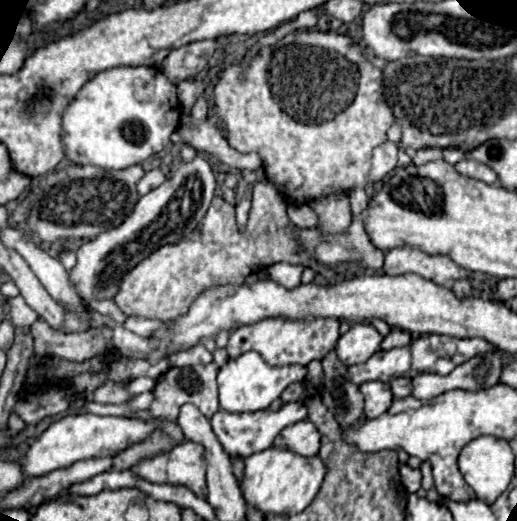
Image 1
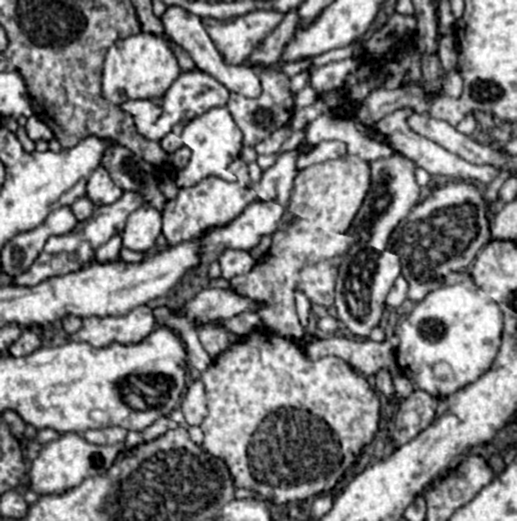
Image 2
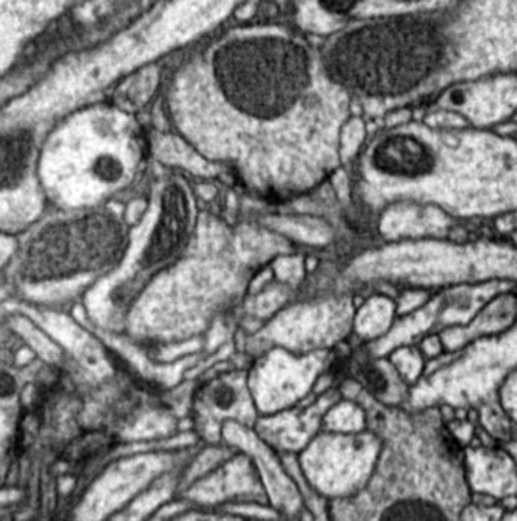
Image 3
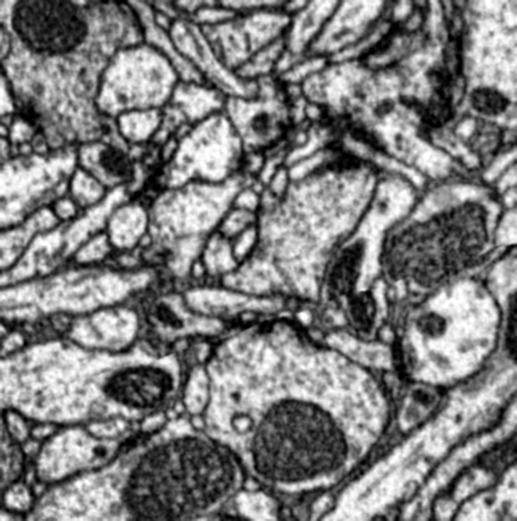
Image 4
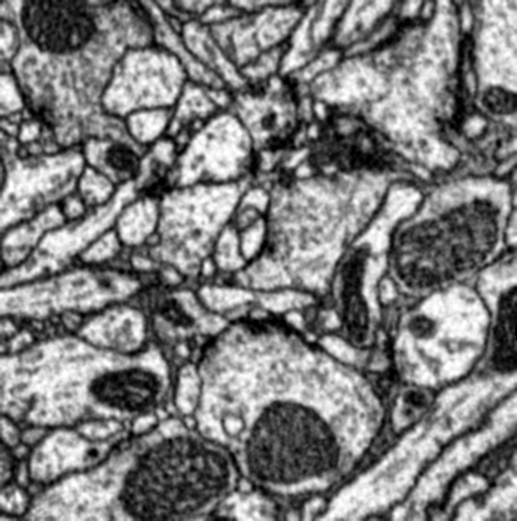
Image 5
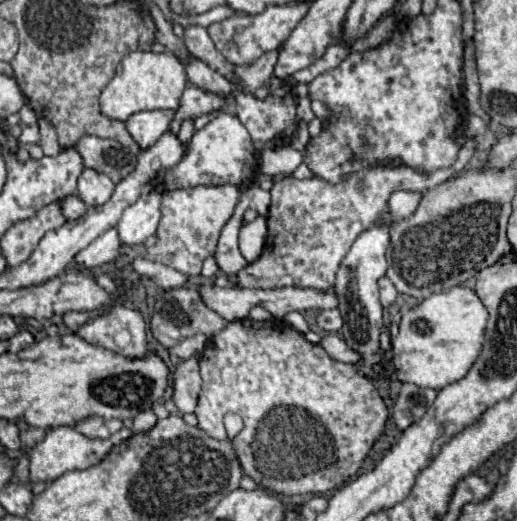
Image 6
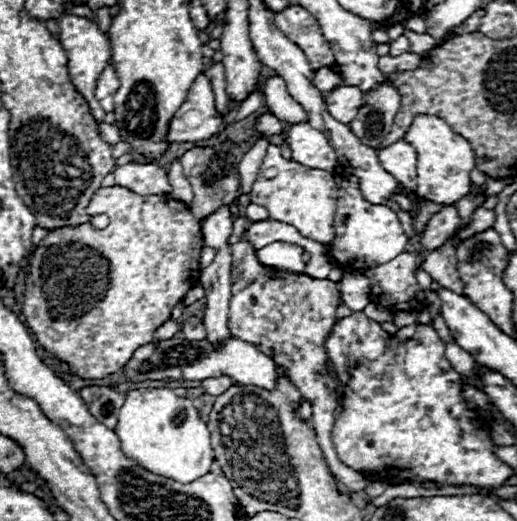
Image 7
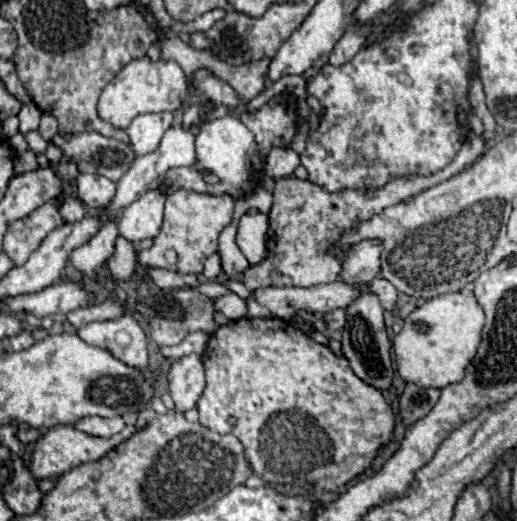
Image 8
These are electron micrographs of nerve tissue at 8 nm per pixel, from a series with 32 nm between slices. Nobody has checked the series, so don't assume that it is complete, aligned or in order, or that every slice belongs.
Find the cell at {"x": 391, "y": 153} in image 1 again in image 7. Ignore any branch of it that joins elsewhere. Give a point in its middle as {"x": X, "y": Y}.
{"x": 148, "y": 179}

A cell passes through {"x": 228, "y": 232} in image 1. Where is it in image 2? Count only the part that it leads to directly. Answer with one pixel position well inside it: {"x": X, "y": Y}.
{"x": 306, "y": 256}

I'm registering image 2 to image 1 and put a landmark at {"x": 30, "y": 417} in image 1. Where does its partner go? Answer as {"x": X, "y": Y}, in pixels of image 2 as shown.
{"x": 395, "y": 19}

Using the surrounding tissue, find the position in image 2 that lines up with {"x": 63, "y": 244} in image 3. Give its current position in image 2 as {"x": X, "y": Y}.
{"x": 447, "y": 240}

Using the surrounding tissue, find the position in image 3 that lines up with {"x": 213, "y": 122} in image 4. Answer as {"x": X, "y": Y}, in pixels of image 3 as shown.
{"x": 271, "y": 405}

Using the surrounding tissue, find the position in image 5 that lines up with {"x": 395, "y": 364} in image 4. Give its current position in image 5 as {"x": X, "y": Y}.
{"x": 386, "y": 366}

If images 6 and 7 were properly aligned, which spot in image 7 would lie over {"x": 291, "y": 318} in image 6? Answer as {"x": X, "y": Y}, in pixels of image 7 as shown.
{"x": 198, "y": 288}

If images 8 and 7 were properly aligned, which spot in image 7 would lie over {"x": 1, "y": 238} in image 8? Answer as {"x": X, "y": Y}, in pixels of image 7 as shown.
{"x": 303, "y": 6}

